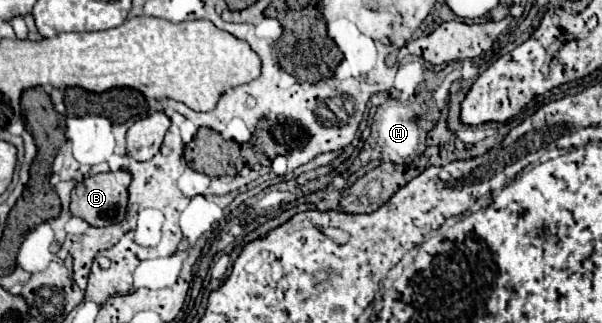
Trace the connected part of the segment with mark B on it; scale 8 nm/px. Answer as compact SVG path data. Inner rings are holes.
M126 169L98 173L98 175L82 179L80 183L76 183L76 187L72 191L70 213L74 217L88 221L94 227L106 227L112 223L120 223L124 219L126 207L128 207L128 185L130 185L130 181L132 181L132 175Z

